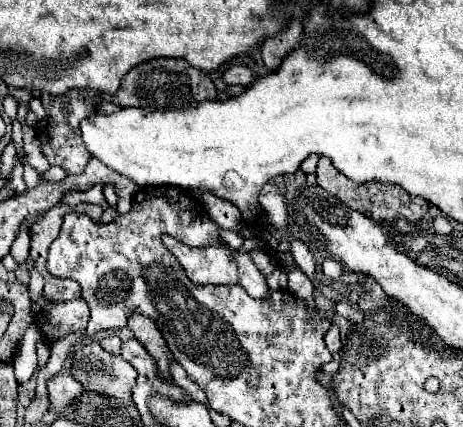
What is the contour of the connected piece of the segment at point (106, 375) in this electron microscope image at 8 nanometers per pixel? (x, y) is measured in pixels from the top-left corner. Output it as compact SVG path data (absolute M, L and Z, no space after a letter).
M96 341L90 343L80 343L72 349L72 369L70 375L84 385L84 389L96 393L96 395L106 395L114 397L120 403L130 403L132 401L132 387L138 377L136 369L122 359L122 355L110 355L106 353Z

